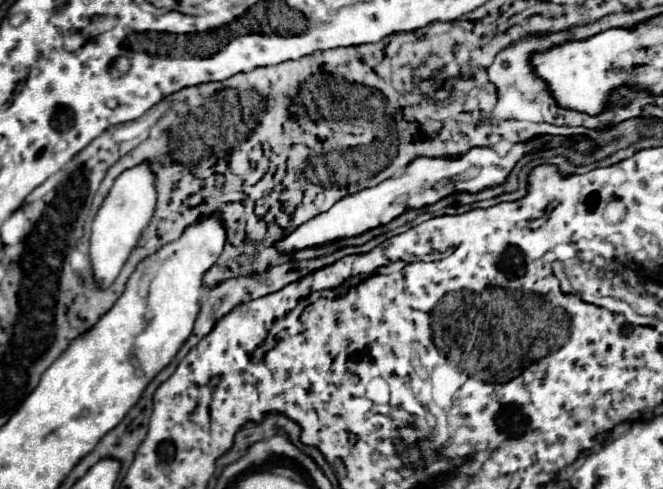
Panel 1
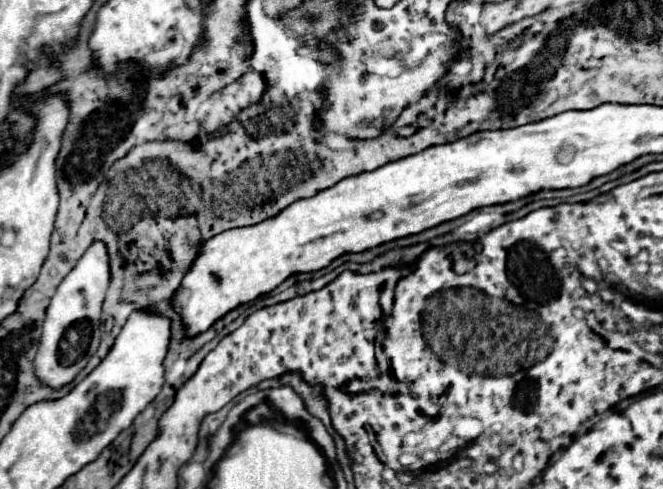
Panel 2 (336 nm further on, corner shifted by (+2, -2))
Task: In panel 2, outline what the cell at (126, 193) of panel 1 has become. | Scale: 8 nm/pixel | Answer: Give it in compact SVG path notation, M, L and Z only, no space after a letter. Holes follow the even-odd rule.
M94 240L74 270L60 282L44 320L44 334L40 338L40 350L36 354L36 374L52 388L60 388L74 380L74 376L86 366L90 356L100 346L100 316L102 302L110 282L110 258L108 246L102 240Z

